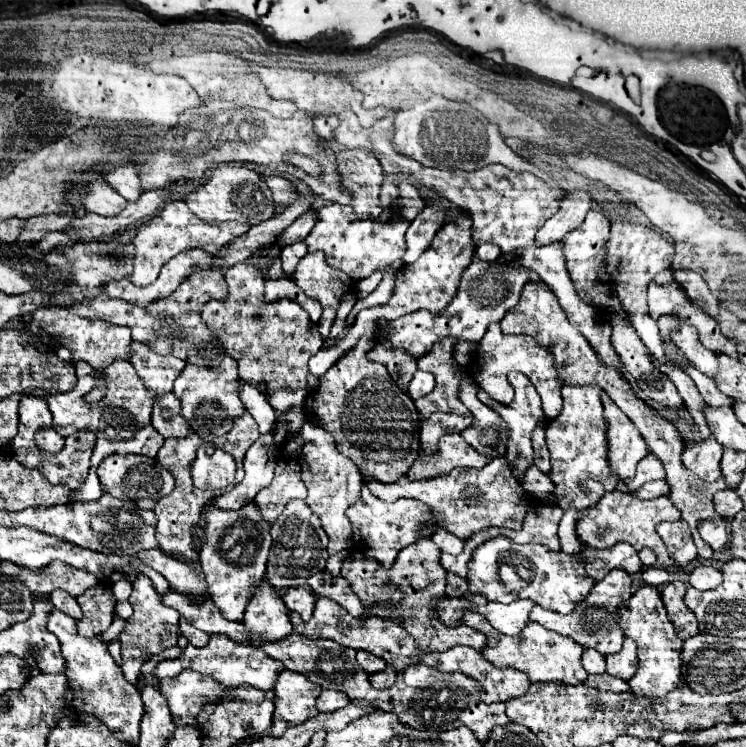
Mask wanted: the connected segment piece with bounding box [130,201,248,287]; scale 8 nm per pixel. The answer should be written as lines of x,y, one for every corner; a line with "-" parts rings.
170,201
164,205
160,215
156,215
148,223
140,225
136,231
138,231
138,235
134,237
136,257
134,257
134,271
130,275
130,281
146,287
158,279
158,273
168,259
172,259
178,253
188,251
192,247
204,247
204,251
208,251
208,253
218,253
220,247
224,247
226,243
230,243
236,237
240,237
242,233
246,233
248,225
242,225
242,223
206,223
200,217
196,217
184,201

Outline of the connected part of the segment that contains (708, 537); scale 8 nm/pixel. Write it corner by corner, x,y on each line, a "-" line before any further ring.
712,517
704,523
698,525
698,533
700,537
714,549
714,551
726,551
728,547
728,539
730,539
730,531
728,531
728,523
720,517

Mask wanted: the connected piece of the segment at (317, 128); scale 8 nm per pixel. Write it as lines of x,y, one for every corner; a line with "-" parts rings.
330,115
330,117
314,117
314,133
318,137
324,137
326,141
332,141
334,139
334,129
338,127
338,117
336,115

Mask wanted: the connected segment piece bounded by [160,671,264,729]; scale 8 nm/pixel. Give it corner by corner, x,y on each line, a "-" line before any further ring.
182,671
180,675
172,677
172,679
162,679
162,687
160,687
162,695
166,697
168,705
170,705
170,711
172,711
172,717
174,717
174,723
180,727
180,725
192,725
196,729
202,729
206,723
208,723
208,715
216,709
216,705
224,699
242,699
242,701
262,701
264,699
264,691
260,689
254,689
254,687
248,687
248,685
242,685
230,693
224,691
224,685
216,683
214,679
206,677
206,675
200,675
196,671

